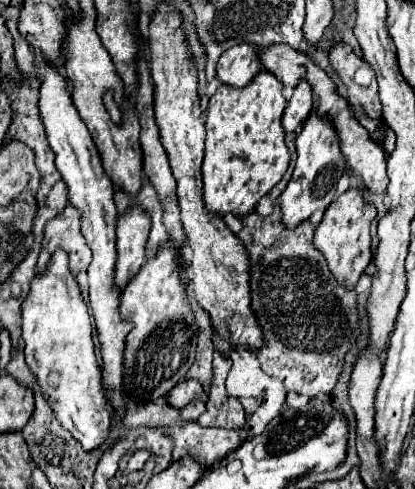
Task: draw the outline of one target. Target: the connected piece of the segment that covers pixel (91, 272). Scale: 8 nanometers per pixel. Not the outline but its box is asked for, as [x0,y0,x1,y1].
[34,51,128,411]

